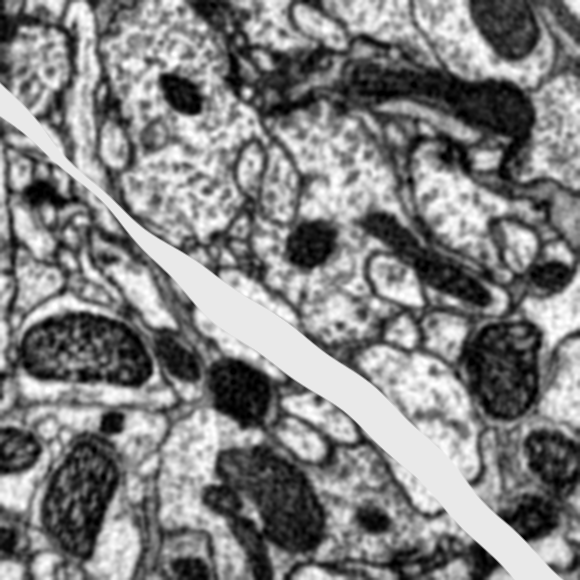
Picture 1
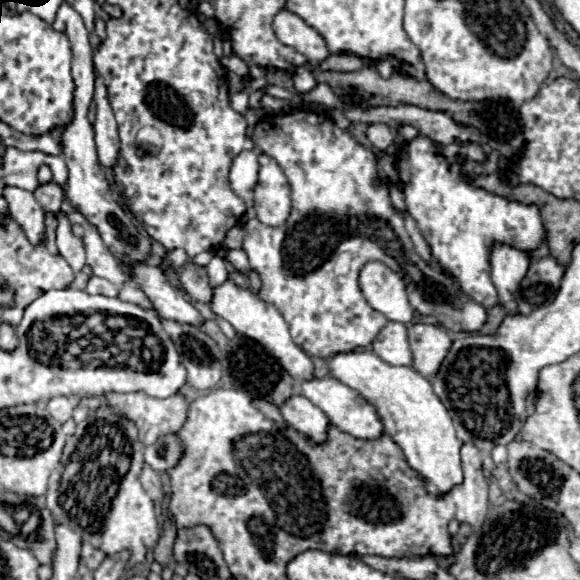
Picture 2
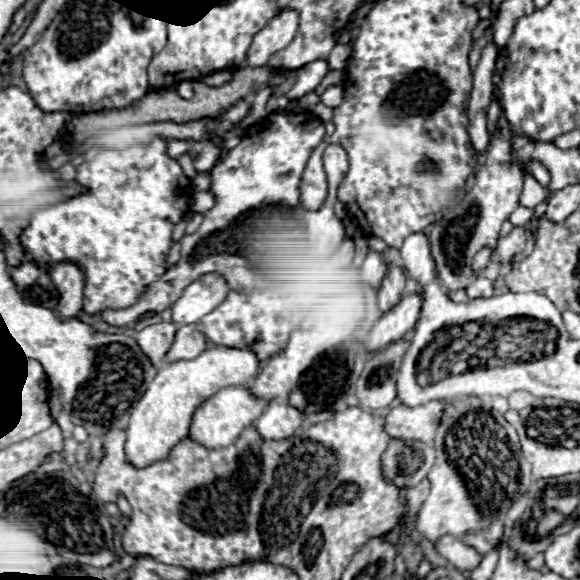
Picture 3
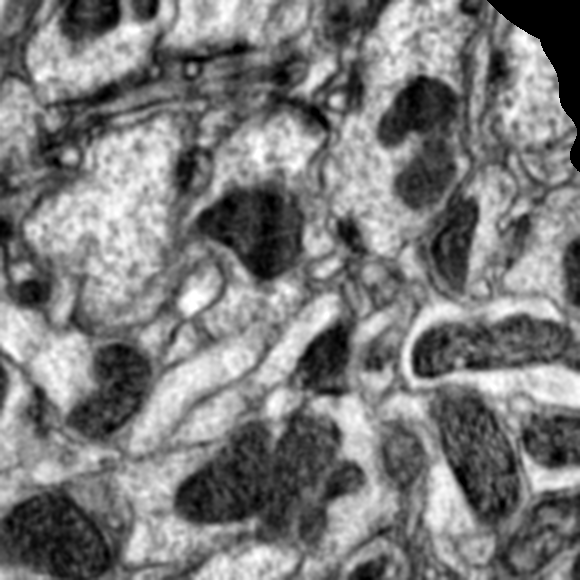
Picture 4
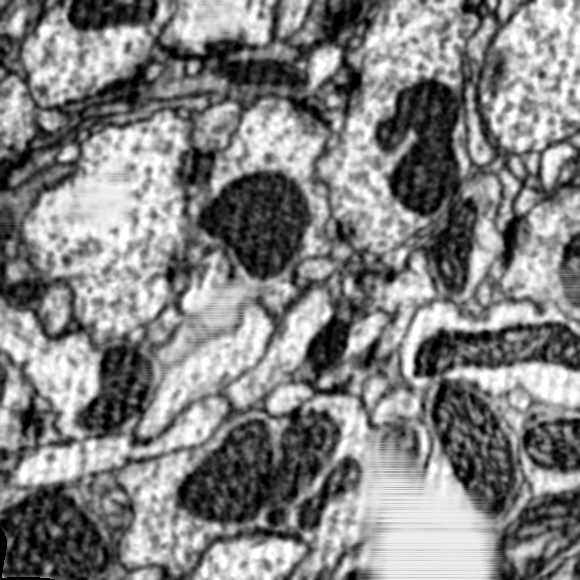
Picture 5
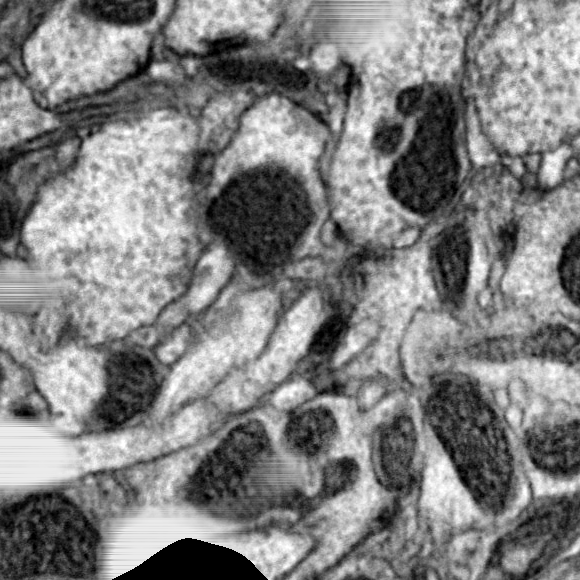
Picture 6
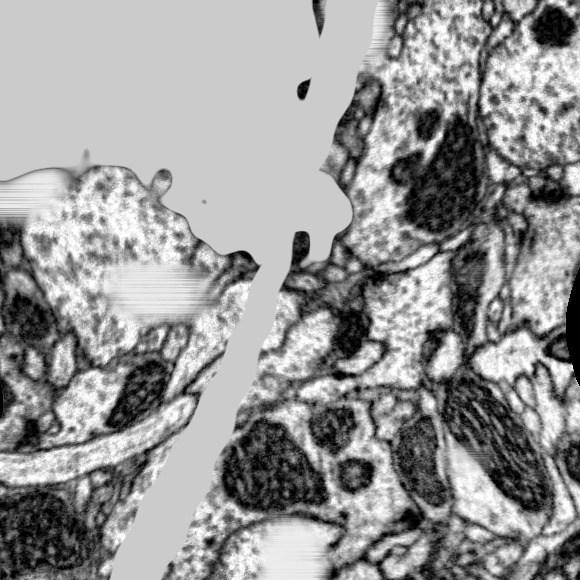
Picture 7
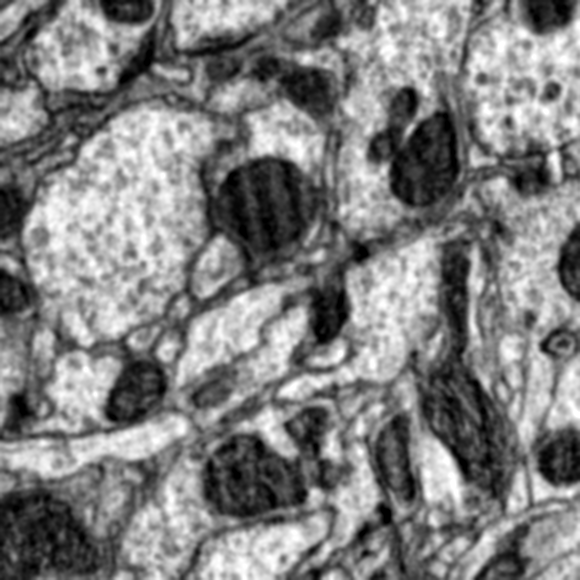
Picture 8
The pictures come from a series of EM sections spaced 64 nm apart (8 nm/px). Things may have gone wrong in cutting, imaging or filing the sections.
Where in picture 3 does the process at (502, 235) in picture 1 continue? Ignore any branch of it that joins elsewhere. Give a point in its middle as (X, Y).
(68, 278)

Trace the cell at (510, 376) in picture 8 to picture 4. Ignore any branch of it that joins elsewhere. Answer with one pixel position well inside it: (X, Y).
(523, 405)

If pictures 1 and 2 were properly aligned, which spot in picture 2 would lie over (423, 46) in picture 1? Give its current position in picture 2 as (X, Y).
(411, 59)

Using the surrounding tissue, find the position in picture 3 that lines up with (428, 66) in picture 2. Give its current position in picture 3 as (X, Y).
(144, 83)

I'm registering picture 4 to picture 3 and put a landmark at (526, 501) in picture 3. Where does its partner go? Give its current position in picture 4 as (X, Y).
(523, 518)

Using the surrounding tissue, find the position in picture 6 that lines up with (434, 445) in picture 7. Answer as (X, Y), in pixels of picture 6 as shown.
(411, 439)

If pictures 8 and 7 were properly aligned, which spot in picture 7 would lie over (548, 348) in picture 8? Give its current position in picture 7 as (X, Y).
(551, 353)

